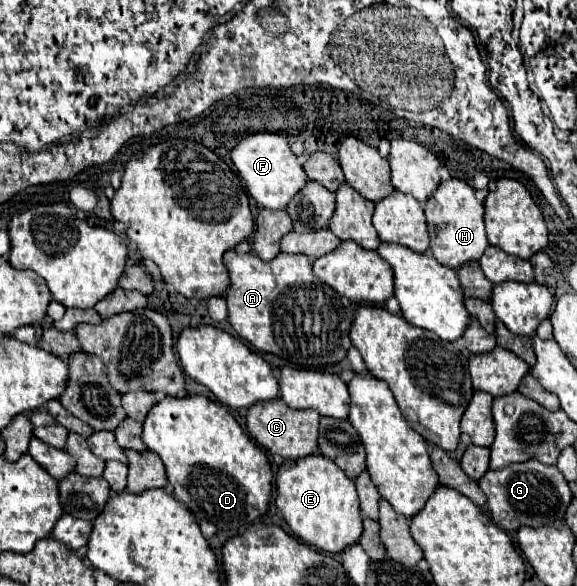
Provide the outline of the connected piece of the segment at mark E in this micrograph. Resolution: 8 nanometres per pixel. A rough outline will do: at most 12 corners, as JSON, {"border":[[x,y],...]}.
{"border":[[323,454],[285,460],[277,508],[327,554],[357,544],[355,482]]}

